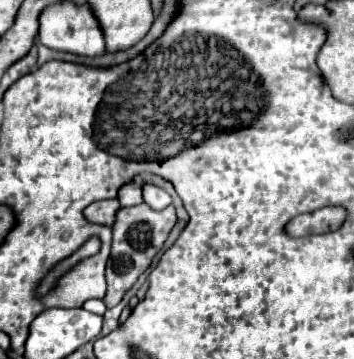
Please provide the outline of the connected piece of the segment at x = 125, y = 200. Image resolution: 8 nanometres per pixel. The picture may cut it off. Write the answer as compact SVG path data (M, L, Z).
M128 181L122 185L122 189L118 191L118 201L122 207L132 207L132 205L140 205L142 199L142 185L136 181Z

